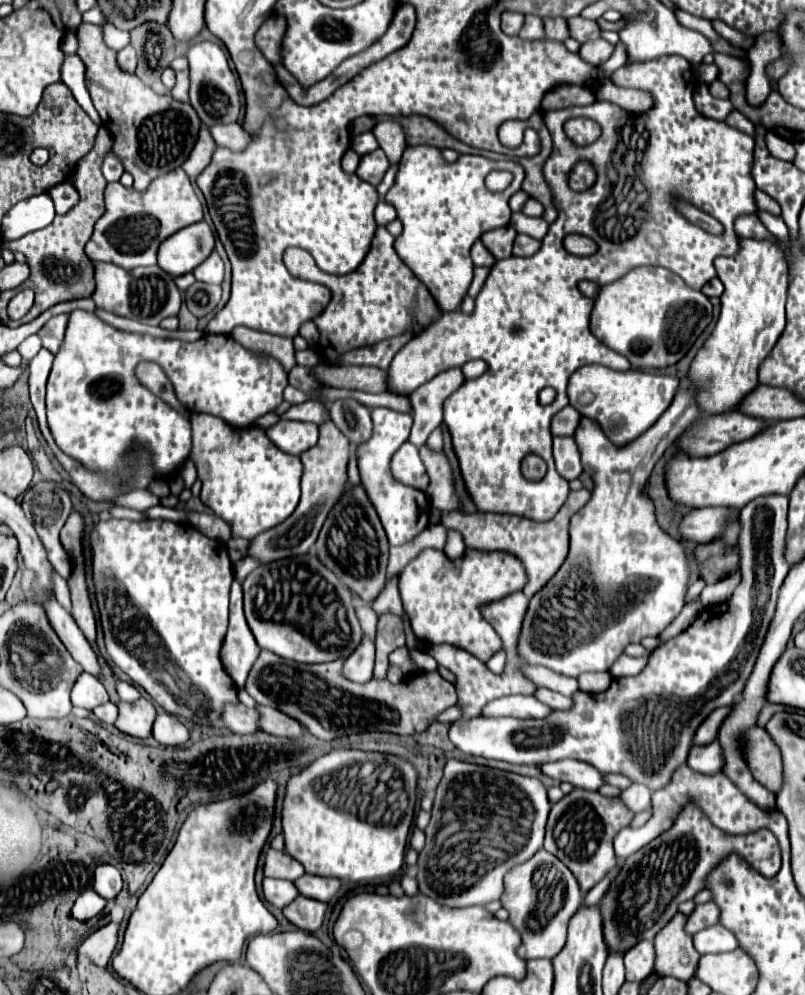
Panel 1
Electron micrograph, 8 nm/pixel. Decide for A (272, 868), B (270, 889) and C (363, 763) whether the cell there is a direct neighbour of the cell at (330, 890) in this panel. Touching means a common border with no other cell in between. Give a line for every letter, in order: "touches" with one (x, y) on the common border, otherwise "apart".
A: touches (299, 877)
B: touches (297, 888)
C: touches (325, 876)

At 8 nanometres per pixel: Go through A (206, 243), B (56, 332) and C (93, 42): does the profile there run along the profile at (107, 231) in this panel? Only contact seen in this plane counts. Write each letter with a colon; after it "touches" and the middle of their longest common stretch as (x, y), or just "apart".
A: touches (171, 235)
B: apart
C: touches (154, 179)

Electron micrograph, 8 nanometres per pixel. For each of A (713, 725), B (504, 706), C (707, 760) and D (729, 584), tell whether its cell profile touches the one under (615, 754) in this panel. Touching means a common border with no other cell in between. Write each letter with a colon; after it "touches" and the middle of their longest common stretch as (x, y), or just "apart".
A: touches (704, 718)
B: touches (517, 717)
C: touches (687, 755)
D: touches (732, 592)

